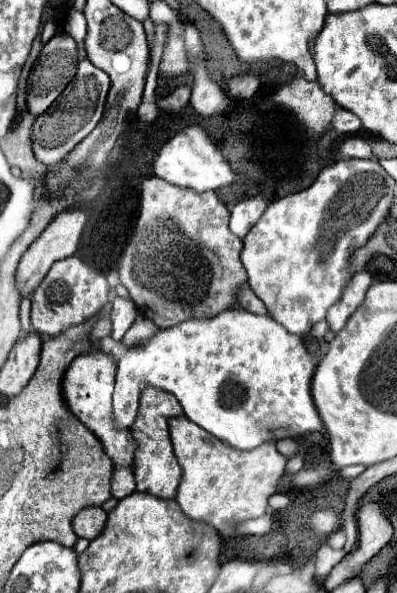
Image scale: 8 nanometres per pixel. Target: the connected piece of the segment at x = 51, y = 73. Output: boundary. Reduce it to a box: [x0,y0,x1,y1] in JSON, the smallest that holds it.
[26,34,78,116]

